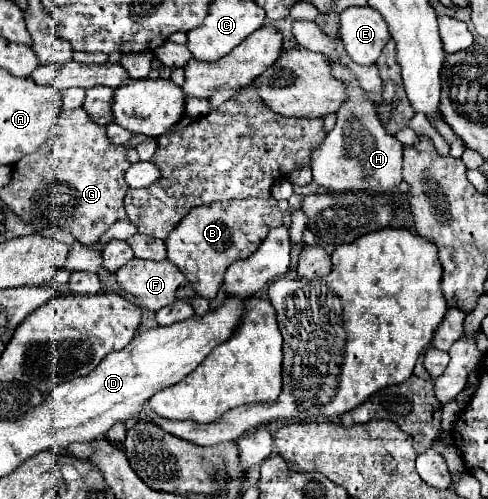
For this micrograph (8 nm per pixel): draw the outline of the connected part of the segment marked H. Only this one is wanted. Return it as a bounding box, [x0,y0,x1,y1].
[310,56,402,192]

